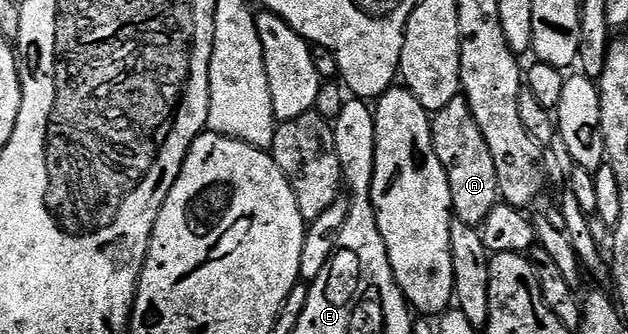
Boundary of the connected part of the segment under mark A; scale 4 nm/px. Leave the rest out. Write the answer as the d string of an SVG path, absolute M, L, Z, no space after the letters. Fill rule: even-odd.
M457 96L446 104L446 108L435 111L432 118L432 139L434 152L442 160L446 180L450 184L452 213L467 226L483 227L484 222L501 205L502 199L498 188L498 168L494 168L494 156L490 156L490 144L478 128L478 120L468 106L468 99Z

